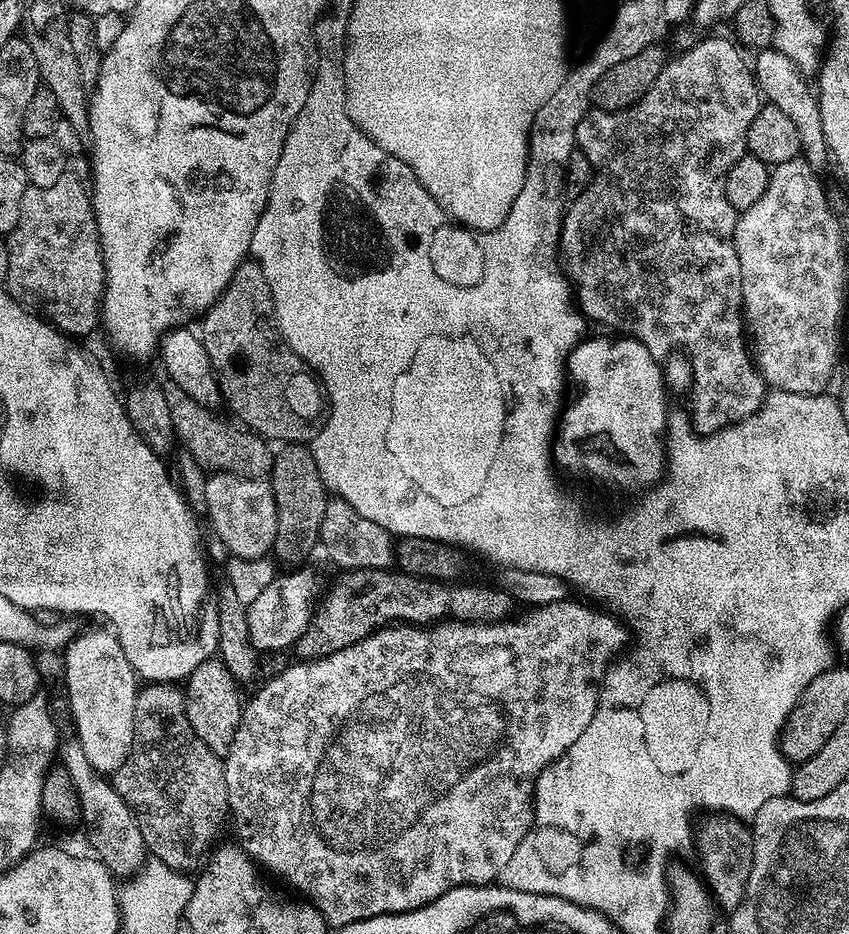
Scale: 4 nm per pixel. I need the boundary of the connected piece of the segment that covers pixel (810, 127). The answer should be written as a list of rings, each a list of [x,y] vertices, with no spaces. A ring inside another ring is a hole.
[[[760,50],[755,53],[755,56],[756,87],[760,89],[763,99],[771,107],[782,110],[782,114],[786,114],[786,118],[790,118],[790,122],[794,122],[794,130],[798,130],[800,139],[800,150],[808,165],[817,170],[823,169],[823,164],[829,163],[830,153],[826,134],[822,130],[822,114],[817,93],[813,89],[811,92],[804,85],[803,78],[796,73],[796,64],[792,61],[795,59],[789,55],[777,50]]]

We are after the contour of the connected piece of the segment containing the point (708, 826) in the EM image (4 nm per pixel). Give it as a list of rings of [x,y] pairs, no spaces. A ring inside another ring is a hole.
[[[712,814],[709,817],[709,820],[702,821],[695,829],[694,852],[700,855],[700,864],[704,867],[703,879],[707,887],[725,908],[725,913],[730,914],[744,901],[746,886],[750,882],[752,834],[743,819],[731,814]]]

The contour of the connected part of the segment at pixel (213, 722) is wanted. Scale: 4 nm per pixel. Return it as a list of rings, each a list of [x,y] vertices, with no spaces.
[[[219,658],[202,662],[188,677],[183,685],[185,713],[194,734],[198,736],[218,757],[227,753],[230,742],[240,725],[242,699],[238,689],[238,681]]]

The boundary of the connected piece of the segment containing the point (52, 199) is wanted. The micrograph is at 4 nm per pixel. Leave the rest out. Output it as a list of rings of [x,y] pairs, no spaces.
[[[66,174],[54,182],[54,186],[31,186],[22,194],[22,210],[18,226],[7,233],[8,278],[6,291],[19,304],[39,314],[48,323],[72,338],[88,336],[102,320],[104,298],[104,252],[100,249],[100,231],[96,225],[96,212],[92,208],[89,189],[72,174]]]

